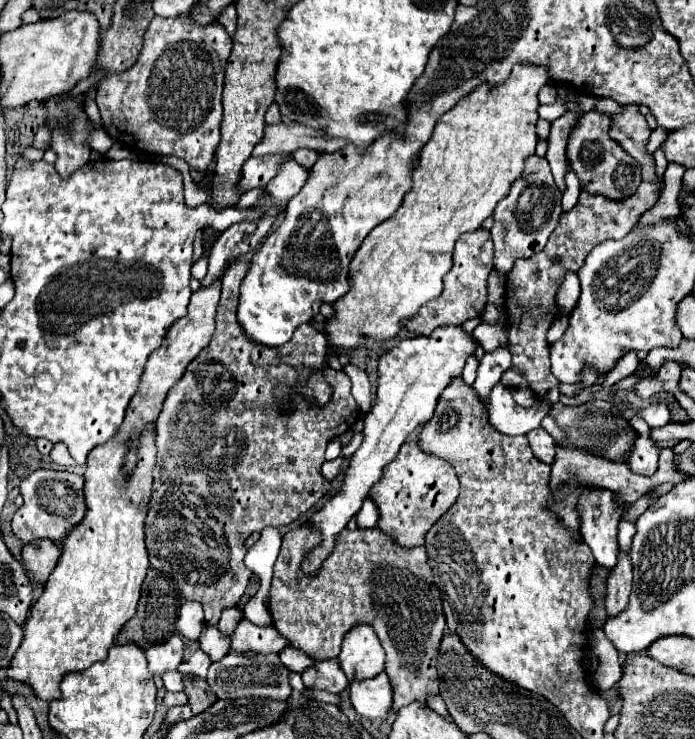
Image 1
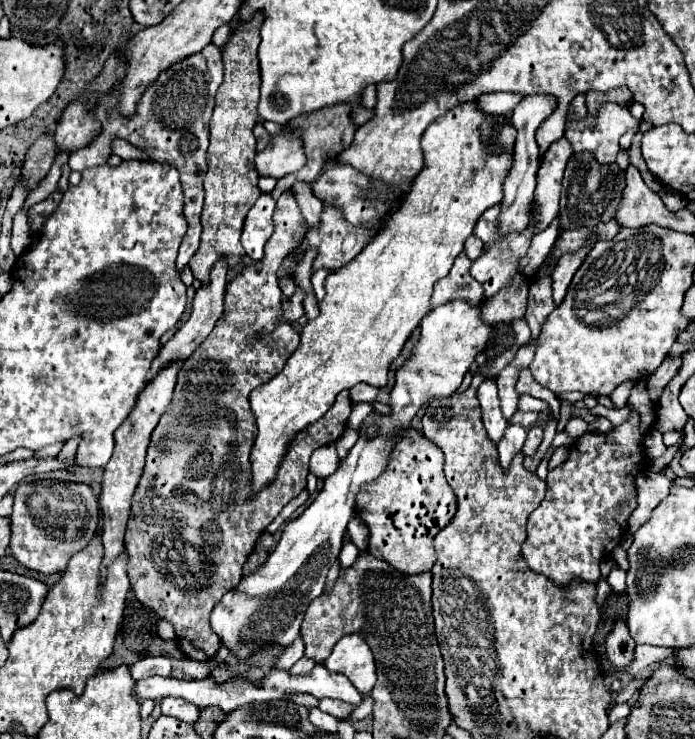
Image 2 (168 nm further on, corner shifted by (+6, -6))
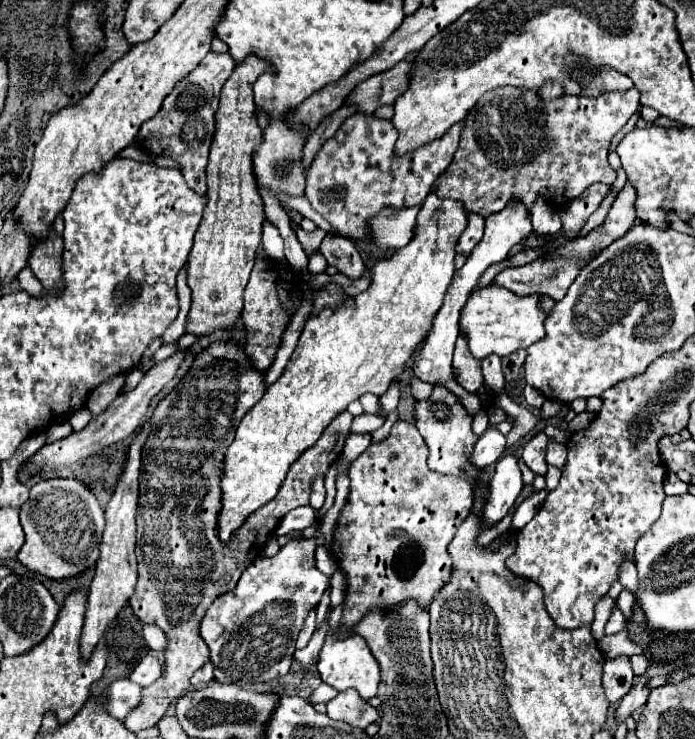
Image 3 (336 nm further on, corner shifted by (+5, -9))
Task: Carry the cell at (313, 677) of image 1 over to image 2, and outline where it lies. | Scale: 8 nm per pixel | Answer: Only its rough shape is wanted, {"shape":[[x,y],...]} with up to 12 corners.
{"shape":[[320,698],[318,708],[338,720],[354,710],[342,700]]}

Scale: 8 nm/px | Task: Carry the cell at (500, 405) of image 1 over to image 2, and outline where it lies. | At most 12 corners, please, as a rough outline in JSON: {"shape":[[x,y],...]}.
{"shape":[[508,422],[498,442],[502,468],[522,450],[526,430],[520,424]]}

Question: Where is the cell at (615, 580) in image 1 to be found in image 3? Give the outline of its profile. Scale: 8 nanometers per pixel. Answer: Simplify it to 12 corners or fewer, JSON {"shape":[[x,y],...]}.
{"shape":[[627,657],[607,659],[603,689],[609,703],[621,701],[633,681]]}

